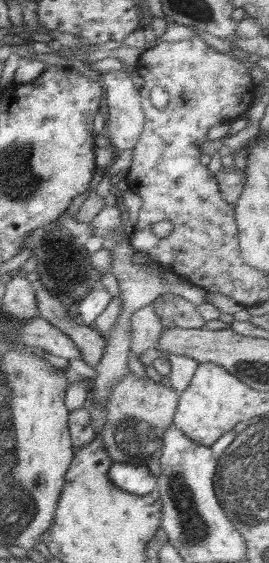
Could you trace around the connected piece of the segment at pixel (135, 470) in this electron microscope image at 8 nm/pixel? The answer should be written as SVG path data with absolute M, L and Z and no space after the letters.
M114 462L108 477L116 487L136 495L150 494L157 487L157 478L146 466Z

